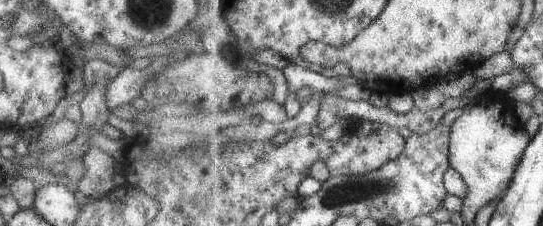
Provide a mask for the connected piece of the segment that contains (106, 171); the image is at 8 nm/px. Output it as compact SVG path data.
M89 147L83 157L86 171L78 182L79 190L85 197L100 199L117 188L113 181L118 163L99 147Z

